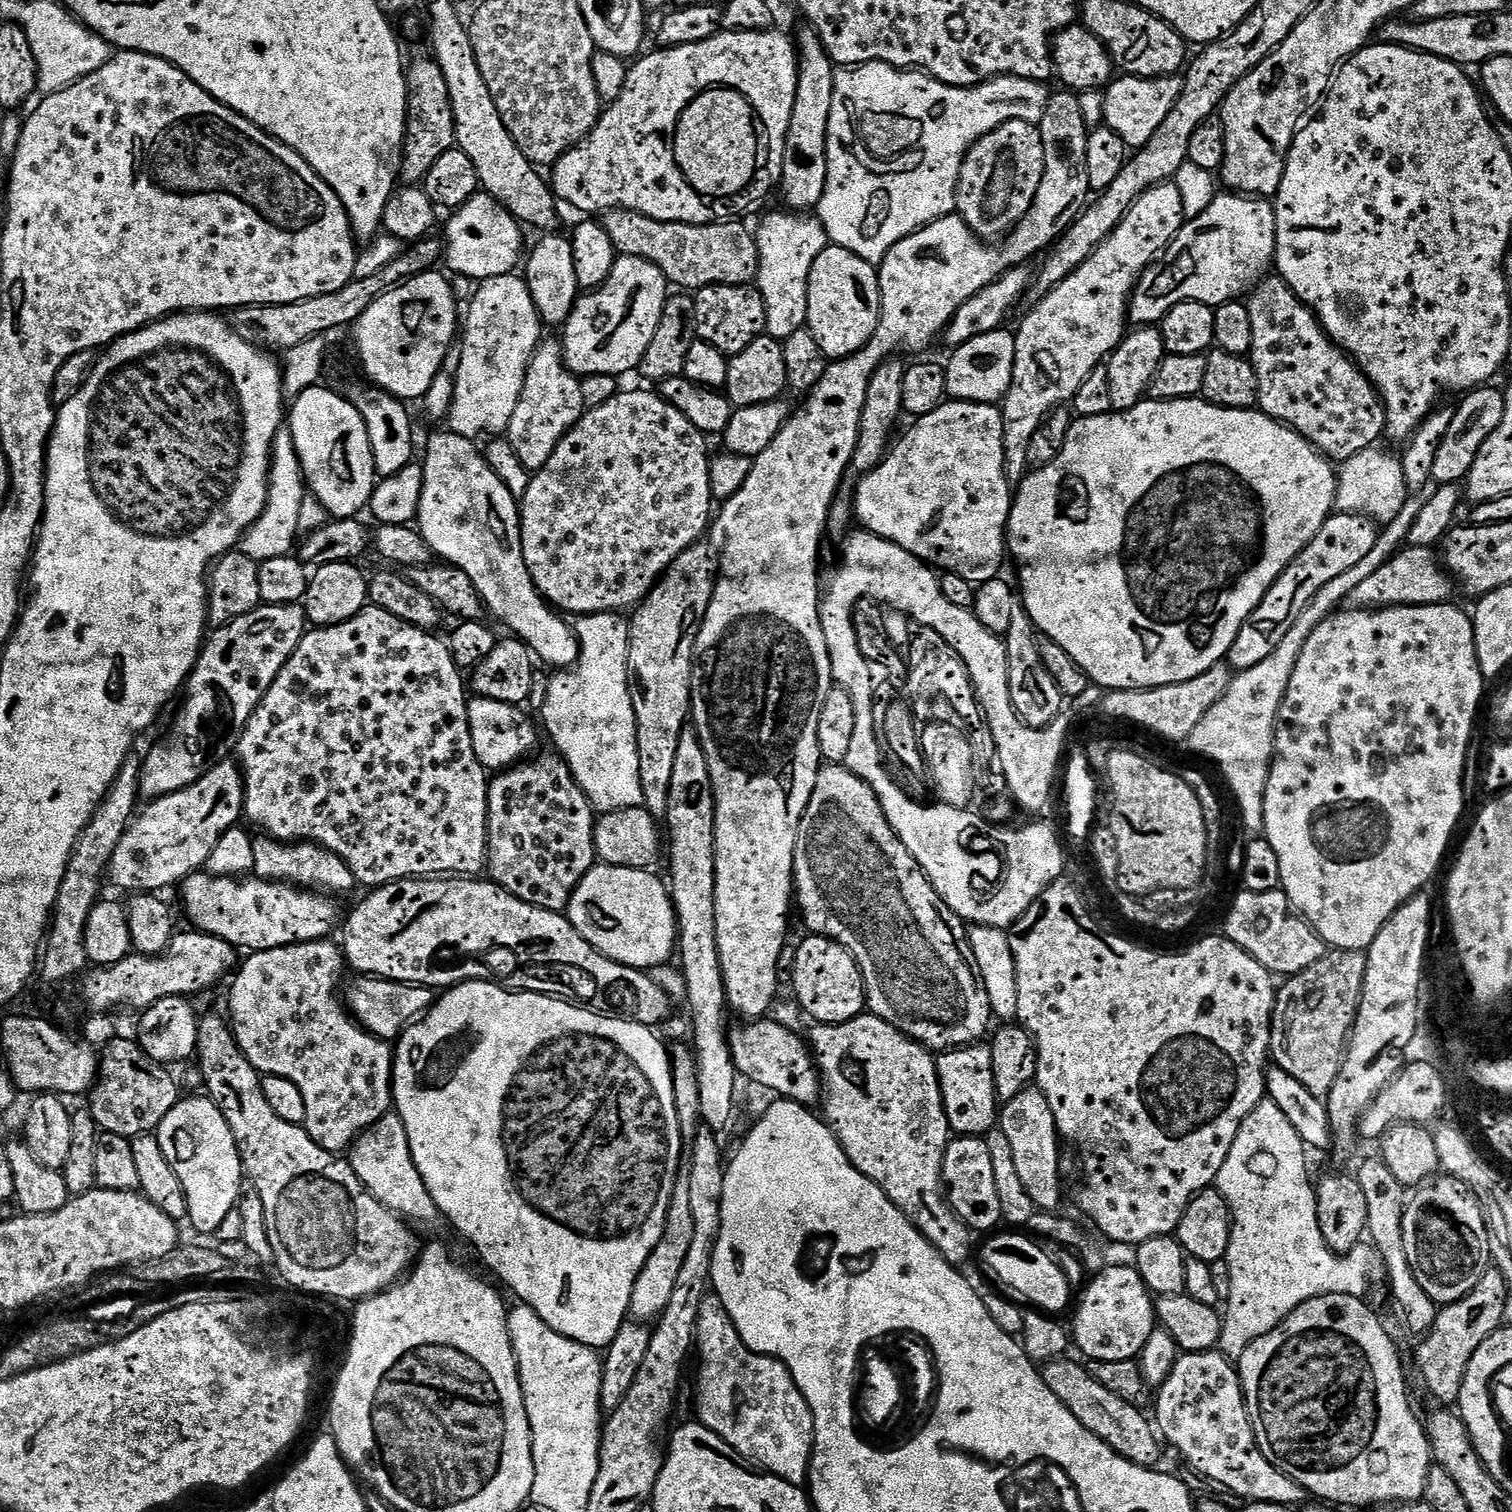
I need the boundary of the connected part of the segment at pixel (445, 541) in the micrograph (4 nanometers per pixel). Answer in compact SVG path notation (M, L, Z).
M443 430L444 432L436 432L428 440L428 449L424 452L424 460L422 459L422 467L424 470L424 481L422 482L422 502L418 506L418 514L415 523L418 525L418 531L422 539L428 543L428 548L433 557L439 558L445 564L453 564L458 570L462 570L466 574L466 578L470 578L470 582L474 582L474 586L478 590L484 607L493 616L501 620L506 627L509 628L511 635L517 640L524 641L528 645L528 649L532 651L533 657L541 665L547 666L552 670L567 670L576 663L580 657L580 640L577 638L571 623L567 624L565 617L559 611L553 609L552 605L540 595L540 591L534 586L534 582L530 578L530 570L524 561L522 554L522 542L520 541L520 505L517 497L510 494L508 487L502 482L502 478L498 478L498 474L494 474L494 470L488 465L484 459L483 451L478 447L475 448L473 441L466 436L459 436L458 433L451 430Z

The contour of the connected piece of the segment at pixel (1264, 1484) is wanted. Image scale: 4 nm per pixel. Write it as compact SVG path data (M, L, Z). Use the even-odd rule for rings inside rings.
M1213 1350L1180 1354L1172 1372L1155 1393L1154 1404L1155 1400L1154 1424L1159 1435L1184 1455L1198 1475L1221 1484L1236 1496L1245 1496L1244 1500L1248 1502L1264 1501L1291 1506L1305 1503L1304 1487L1278 1470L1262 1454L1254 1438L1237 1365L1223 1352Z

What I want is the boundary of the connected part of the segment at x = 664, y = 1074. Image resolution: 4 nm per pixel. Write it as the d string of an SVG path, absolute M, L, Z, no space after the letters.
M491 979L465 980L463 984L454 984L437 999L436 1003L420 1017L416 1023L407 1028L394 1044L394 1063L392 1065L392 1099L394 1110L402 1118L406 1126L406 1134L410 1138L410 1154L414 1158L414 1166L418 1166L418 1174L422 1174L422 1182L426 1182L426 1190L430 1190L430 1198L434 1198L437 1213L445 1216L470 1243L476 1247L476 1252L488 1263L490 1271L504 1279L503 1287L513 1292L519 1303L533 1308L558 1334L570 1338L579 1344L587 1344L590 1348L597 1350L607 1349L610 1342L614 1342L614 1334L624 1325L629 1315L628 1307L634 1294L634 1282L646 1266L646 1258L658 1246L658 1238L662 1238L662 1230L666 1230L666 1214L670 1210L670 1202L674 1198L676 1181L682 1176L682 1158L680 1162L680 1151L685 1151L686 1137L680 1132L680 1109L676 1106L676 1091L672 1081L672 1062L669 1049L655 1036L653 1029L647 1024L635 1024L633 1020L621 1020L619 1016L609 1016L593 1012L587 1006L581 1006L576 1002L561 1000L540 992L511 992L508 988L499 988L491 984Z

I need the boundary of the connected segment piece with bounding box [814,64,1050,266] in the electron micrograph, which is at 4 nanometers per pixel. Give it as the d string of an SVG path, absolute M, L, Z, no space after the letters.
M858 64L844 66L837 71L834 78L834 102L830 106L830 126L828 127L828 169L826 170L826 190L822 194L819 204L816 205L815 215L822 222L829 241L837 248L845 248L868 264L878 266L886 258L886 254L902 238L914 234L918 229L933 224L943 216L950 216L956 212L956 187L964 159L968 151L973 148L983 136L990 134L998 126L1011 120L1021 120L1039 125L1042 114L1046 114L1049 89L1041 81L1027 80L1017 76L997 76L995 80L987 80L985 84L976 84L972 88L959 88L943 84L929 76L927 72L919 70L905 70L891 68L888 64Z

